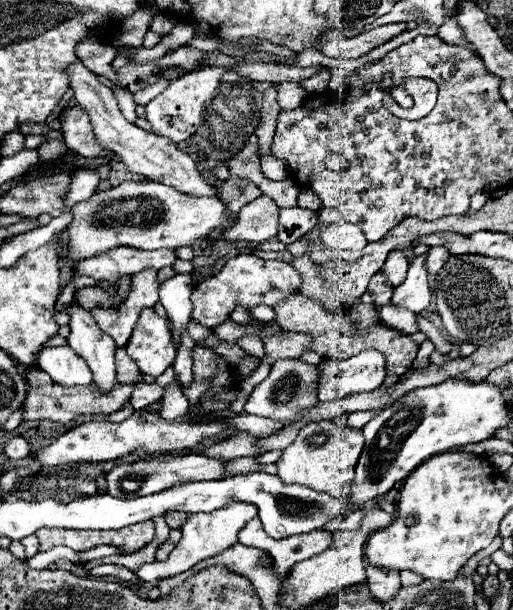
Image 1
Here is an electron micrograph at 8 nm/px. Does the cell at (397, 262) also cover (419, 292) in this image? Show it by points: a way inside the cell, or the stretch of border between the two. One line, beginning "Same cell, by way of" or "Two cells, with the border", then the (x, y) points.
Two cells, with the border (394, 287), (399, 286), (400, 284), (403, 284), (403, 281), (406, 281), (407, 273), (410, 269), (410, 263)

